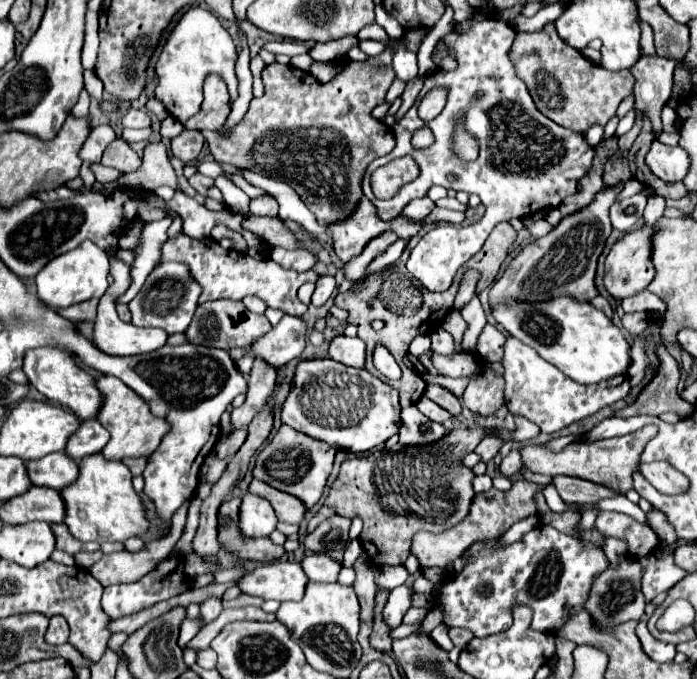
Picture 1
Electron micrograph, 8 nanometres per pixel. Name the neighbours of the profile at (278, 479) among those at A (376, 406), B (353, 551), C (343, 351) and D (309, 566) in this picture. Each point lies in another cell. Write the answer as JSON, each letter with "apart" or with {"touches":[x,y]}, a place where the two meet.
{"A":{"touches":[310,436]},"B":"apart","C":"apart","D":"apart"}

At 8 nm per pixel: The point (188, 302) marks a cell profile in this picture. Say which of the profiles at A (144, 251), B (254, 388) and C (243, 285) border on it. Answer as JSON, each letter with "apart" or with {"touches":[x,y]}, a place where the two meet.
{"A":{"touches":[143,284]},"B":"apart","C":{"touches":[190,275]}}

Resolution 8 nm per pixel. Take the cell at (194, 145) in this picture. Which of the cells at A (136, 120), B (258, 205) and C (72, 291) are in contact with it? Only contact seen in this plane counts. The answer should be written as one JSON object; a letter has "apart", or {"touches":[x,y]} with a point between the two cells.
{"A":"apart","B":"apart","C":"apart"}

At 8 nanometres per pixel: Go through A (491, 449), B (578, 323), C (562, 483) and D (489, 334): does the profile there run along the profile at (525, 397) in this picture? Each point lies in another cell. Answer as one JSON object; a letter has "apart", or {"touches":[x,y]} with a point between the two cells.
{"A":"apart","B":{"touches":[557,367]},"C":"apart","D":{"touches":[503,348]}}

